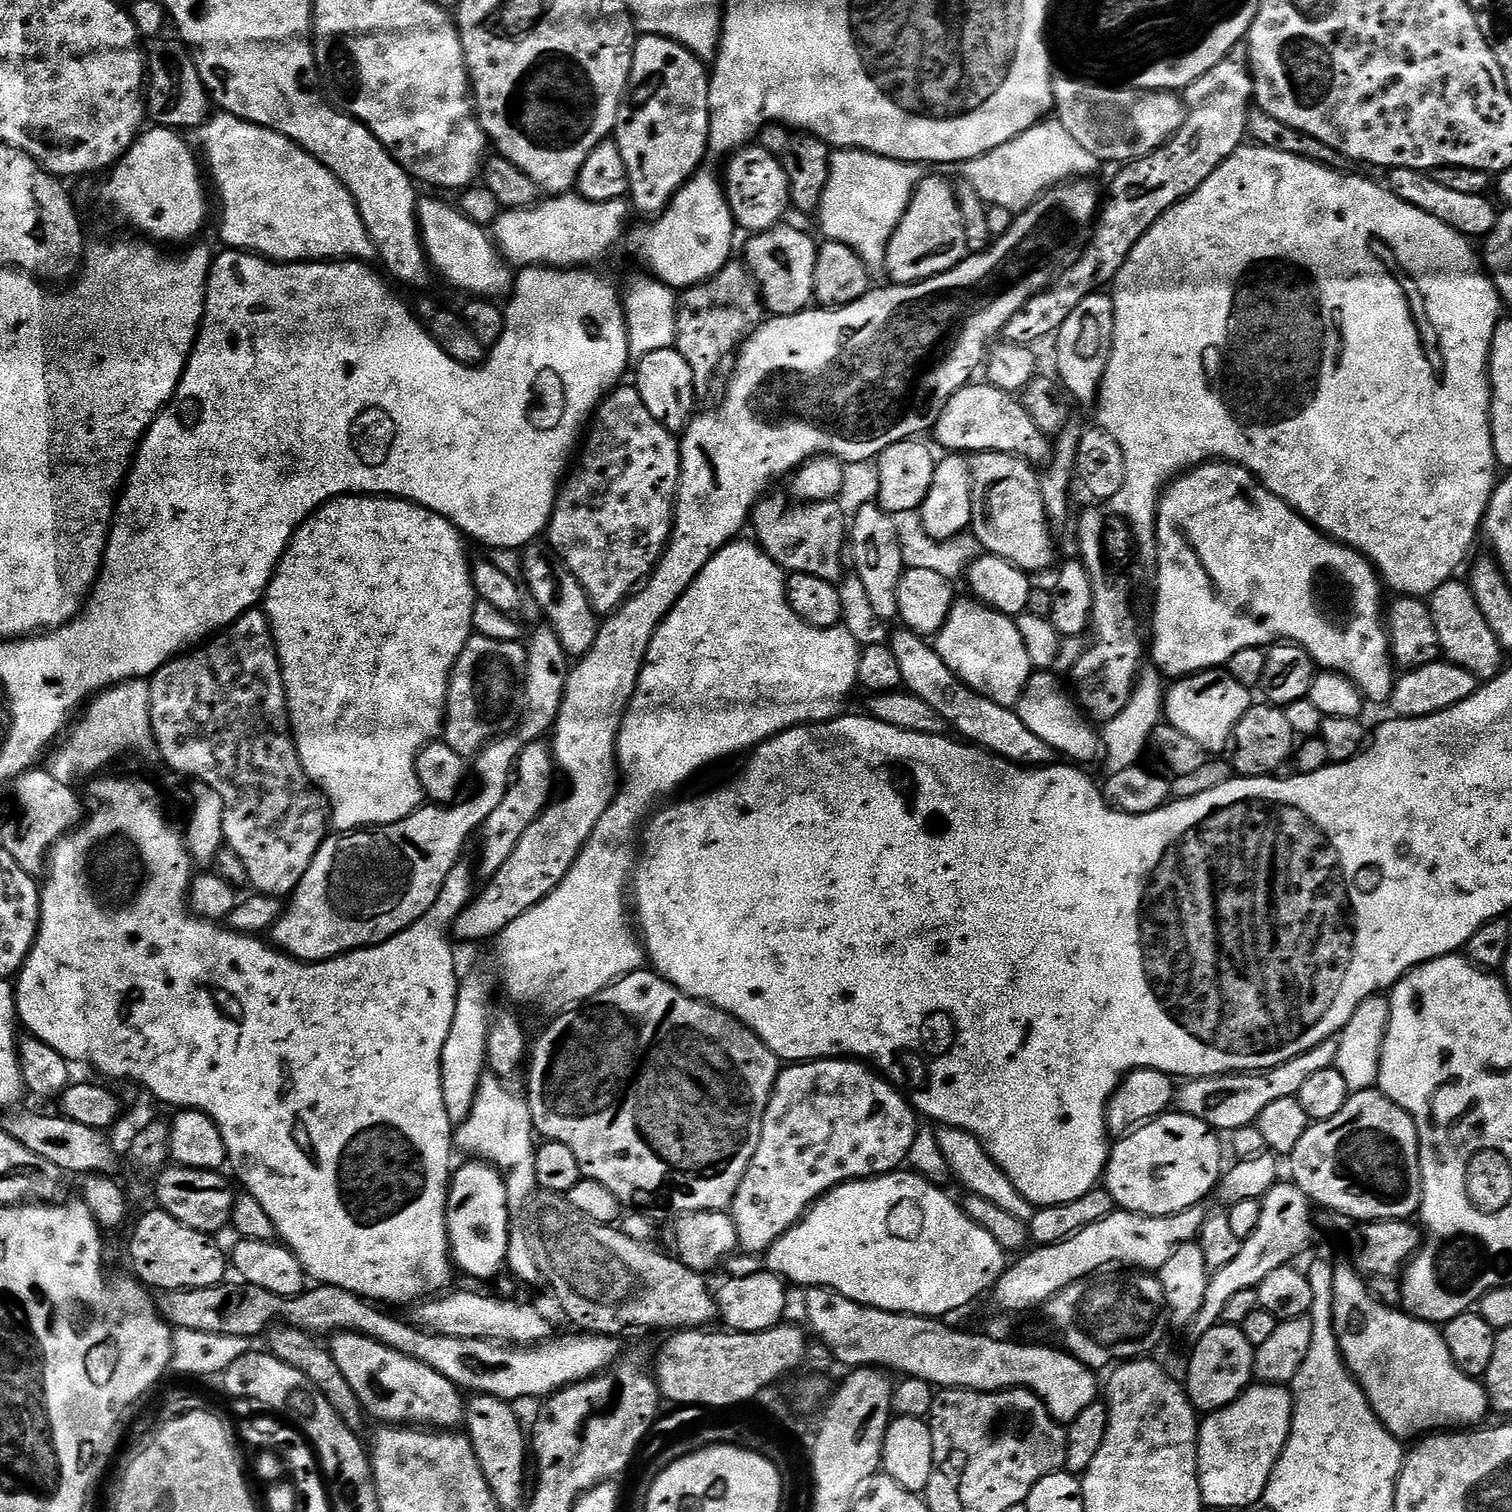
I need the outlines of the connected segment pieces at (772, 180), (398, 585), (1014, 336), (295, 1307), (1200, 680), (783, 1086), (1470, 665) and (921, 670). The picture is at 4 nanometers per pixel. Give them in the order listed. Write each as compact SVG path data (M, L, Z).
M745 146L739 149L728 162L728 169L722 172L722 183L728 197L731 219L735 220L743 231L745 228L745 233L748 234L765 232L777 227L783 221L780 219L783 218L784 211L789 211L790 208L790 186L783 163L773 153L767 152L765 148L759 146Z
M337 496L322 508L317 508L307 522L292 536L288 549L262 601L262 611L272 627L272 641L276 644L276 654L280 658L280 673L284 679L284 693L288 699L288 718L296 742L296 752L308 779L321 789L345 788L352 792L352 812L348 804L340 800L330 812L333 825L349 824L352 830L365 826L397 824L402 818L416 811L425 803L424 788L418 782L416 759L420 749L433 743L441 735L444 726L444 707L448 705L448 679L452 677L452 667L462 654L466 642L473 636L473 610L478 599L473 588L471 563L464 553L465 537L445 516L431 512L421 504L399 498L382 496Z
M1243 47L1235 48L1227 58L1218 62L1214 70L1202 74L1198 82L1194 82L1189 88L1184 89L1182 99L1186 105L1186 115L1184 124L1177 130L1175 136L1163 144L1161 148L1154 149L1149 156L1143 156L1140 160L1133 160L1125 163L1119 169L1120 172L1112 180L1108 192L1103 197L1102 203L1098 209L1098 219L1095 221L1093 234L1085 250L1068 267L1065 267L1056 277L1056 279L1039 294L1035 295L1030 302L1010 318L1010 322L1005 326L1002 333L1005 341L1013 344L1028 344L1031 336L1039 330L1043 324L1049 324L1052 330L1058 330L1063 326L1074 307L1078 306L1086 297L1097 293L1102 286L1111 285L1120 272L1122 265L1128 260L1129 254L1141 238L1170 210L1179 200L1185 200L1226 158L1230 158L1245 143L1246 133L1248 131L1248 113L1254 104L1252 95L1252 77L1248 66L1248 54Z
M209 1282L205 1288L170 1288L161 1291L158 1296L160 1315L173 1329L202 1330L202 1334L234 1334L235 1336L256 1338L259 1332L261 1334L267 1333L277 1322L303 1332L313 1333L320 1338L338 1332L362 1334L366 1338L374 1338L374 1342L382 1342L382 1346L390 1346L390 1350L398 1350L398 1354L406 1354L410 1358L418 1358L418 1362L426 1362L426 1366L430 1366L430 1370L438 1370L438 1374L442 1374L442 1378L450 1378L450 1382L454 1382L456 1387L465 1393L493 1396L509 1402L517 1402L516 1400L522 1399L523 1396L547 1398L552 1393L559 1392L561 1388L567 1388L570 1384L576 1384L580 1380L588 1380L600 1372L607 1372L622 1356L620 1344L616 1341L619 1339L612 1334L576 1334L580 1336L564 1336L561 1340L549 1338L542 1344L531 1346L513 1346L499 1340L440 1336L436 1332L416 1327L407 1319L404 1321L399 1320L396 1316L391 1316L388 1313L391 1311L377 1306L373 1301L366 1300L350 1290L342 1290L338 1286L330 1286L329 1284L309 1287L297 1296L270 1294L270 1290L262 1290L253 1284L244 1284L239 1287L231 1288L228 1284Z
M1209 670L1197 672L1175 681L1176 684L1164 694L1163 719L1174 726L1174 730L1182 730L1182 734L1190 734L1198 746L1202 746L1209 754L1220 754L1229 747L1234 726L1246 714L1246 710L1254 703L1253 693L1246 686L1234 682L1227 670Z
M833 1058L830 1060L806 1060L792 1062L781 1067L776 1075L776 1081L772 1087L770 1098L766 1102L766 1114L762 1114L762 1138L758 1138L758 1150L754 1150L754 1158L750 1158L750 1166L738 1186L730 1205L730 1215L734 1222L734 1230L738 1230L738 1248L744 1254L764 1254L768 1249L782 1238L798 1221L805 1216L809 1208L820 1197L831 1192L838 1184L849 1184L852 1180L870 1180L874 1176L887 1176L889 1172L895 1172L907 1161L910 1154L910 1145L918 1131L918 1113L908 1102L908 1097L885 1078L875 1067L861 1062L855 1058Z
M1456 578L1446 581L1442 586L1438 586L1438 590L1430 597L1440 651L1451 663L1465 668L1481 681L1487 682L1502 671L1502 649L1490 626L1486 626L1486 618L1482 618L1482 610L1478 610L1471 587L1467 583L1459 584L1458 581Z
M907 630L899 631L893 634L890 646L894 650L894 658L898 658L898 670L902 670L903 687L912 695L922 698L926 706L938 710L957 737L1021 766L1048 766L1057 759L1056 749L1042 742L1042 738L1038 738L1038 734L1034 734L1034 730L1022 722L1019 711L1003 708L988 696L981 696L968 687L946 667L935 647L925 637Z

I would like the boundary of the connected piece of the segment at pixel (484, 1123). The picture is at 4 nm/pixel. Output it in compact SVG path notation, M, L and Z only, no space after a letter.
M488 1074L476 1087L476 1096L472 1099L472 1109L465 1120L459 1121L454 1132L454 1144L471 1157L481 1158L485 1163L497 1168L504 1177L509 1209L523 1209L531 1196L538 1191L536 1183L537 1141L532 1141L534 1129L532 1115L527 1099L523 1095L515 1096L511 1087L497 1076Z

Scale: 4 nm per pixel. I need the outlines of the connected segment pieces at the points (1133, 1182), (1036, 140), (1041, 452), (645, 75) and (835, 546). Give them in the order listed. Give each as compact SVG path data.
M1169 1110L1111 1145L1103 1187L1114 1198L1117 1209L1125 1212L1165 1216L1193 1208L1207 1201L1207 1196L1211 1192L1213 1195L1219 1185L1222 1175L1219 1138L1206 1122L1179 1110Z
M1048 118L1033 128L1027 128L1021 136L1015 136L1008 144L998 146L984 156L963 161L962 168L963 179L974 186L974 190L978 190L978 198L982 198L985 204L1002 206L1019 214L1025 212L1033 202L1033 197L1028 196L1024 189L1024 183L1033 184L1036 190L1040 190L1069 178L1092 178L1095 177L1098 161L1094 154L1090 154L1090 150L1082 150L1082 146L1070 138L1066 126L1062 126L1055 118Z
M969 382L946 402L936 420L934 437L948 454L975 454L978 452L1005 452L1011 456L1047 457L1050 440L1041 434L1038 426L1026 414L1023 403L1013 393L998 390L987 382Z
M641 35L634 46L632 69L628 79L626 102L620 105L614 139L626 162L628 171L628 190L633 209L645 212L652 218L664 211L676 191L692 176L708 152L708 81L709 69L705 61L699 60L693 52L686 50L678 42L661 36Z
M761 499L750 517L751 523L756 523L755 539L762 551L785 573L814 574L814 578L839 585L840 579L846 576L840 551L850 532L849 521L839 503L836 500L819 500L816 504L804 502L796 506L800 508L783 512L774 501L768 499Z

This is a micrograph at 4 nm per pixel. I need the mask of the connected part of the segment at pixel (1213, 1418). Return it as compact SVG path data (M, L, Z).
M1253 1383L1230 1406L1207 1413L1199 1425L1198 1482L1205 1505L1209 1509L1259 1505L1292 1429L1291 1391L1283 1384Z

